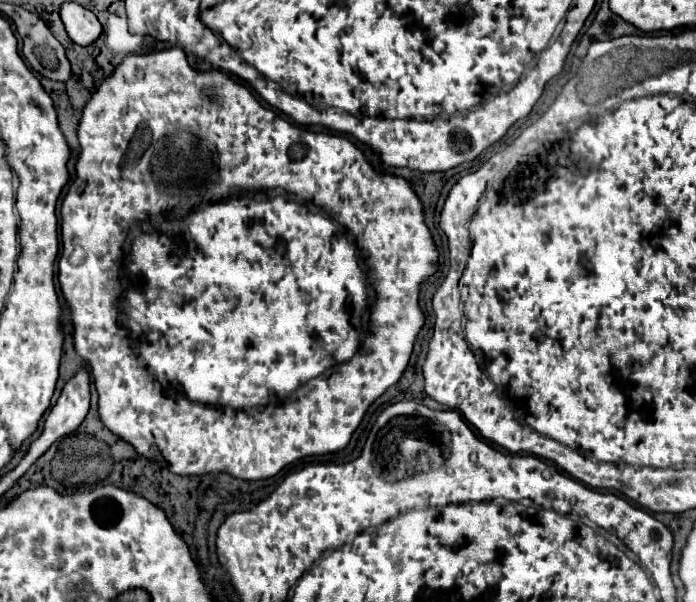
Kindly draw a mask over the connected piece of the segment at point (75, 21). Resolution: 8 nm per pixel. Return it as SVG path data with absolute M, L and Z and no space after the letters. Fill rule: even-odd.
M75 2L63 4L61 20L63 20L65 28L67 28L69 38L79 46L93 44L103 32L103 26L99 26L97 16L91 10L87 10L87 8L83 8L83 6L75 4Z

